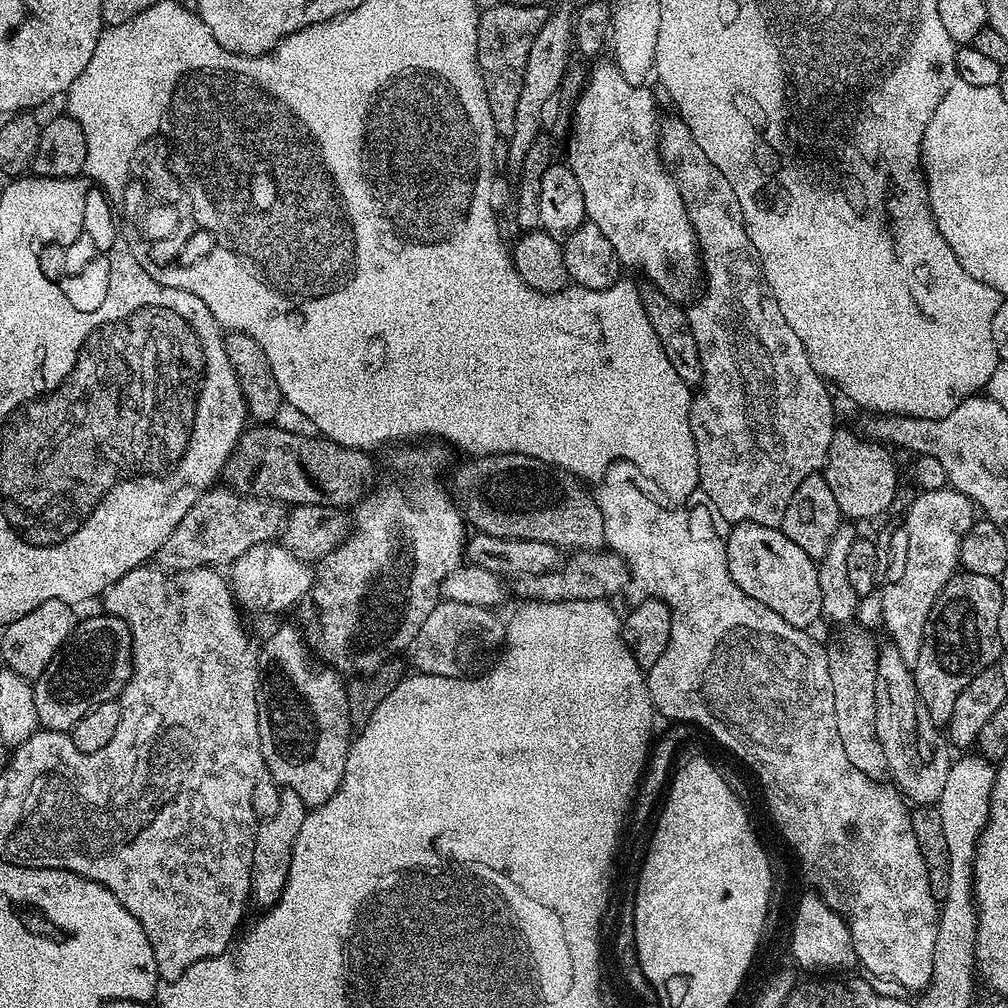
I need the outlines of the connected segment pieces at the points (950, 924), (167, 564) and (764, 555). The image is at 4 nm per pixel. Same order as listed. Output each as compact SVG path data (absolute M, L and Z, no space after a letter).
M964 754L961 760L957 759L953 763L950 774L946 778L946 786L942 790L942 798L939 802L940 817L942 818L942 831L946 834L946 846L948 847L948 878L946 881L946 887L948 889L944 892L944 900L942 896L942 911L939 913L938 920L943 922L944 928L948 928L948 932L972 932L972 914L976 911L976 897L974 895L974 881L972 879L972 867L976 865L976 847L980 841L980 836L984 832L984 828L988 825L988 811L990 810L990 802L992 801L992 787L996 781L996 768L993 761L985 760L983 756L979 754Z
M216 486L202 493L186 510L182 522L166 538L158 553L159 567L170 572L185 572L191 568L231 565L258 543L275 541L286 524L285 505L274 500L257 500L255 496L241 496L224 486Z
M746 522L735 525L728 534L728 545L725 546L722 556L728 562L728 573L732 581L750 598L754 598L760 604L774 610L774 614L790 622L790 626L811 629L811 624L821 619L822 590L818 586L817 561L808 556L806 550L802 550L802 546L794 546L794 542L790 542L790 538L786 538L786 534L780 528Z

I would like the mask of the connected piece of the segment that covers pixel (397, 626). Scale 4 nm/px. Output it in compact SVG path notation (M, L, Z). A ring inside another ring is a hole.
M372 490L355 505L356 513L351 513L350 516L354 527L350 534L344 537L343 544L340 544L333 552L325 553L323 559L319 561L318 567L320 569L318 567L315 569L314 587L310 592L310 599L312 598L313 602L316 603L316 612L320 615L320 640L324 643L325 654L328 655L329 661L327 660L327 663L336 672L340 674L352 672L348 674L353 677L368 676L371 672L377 672L389 660L399 657L411 649L418 630L422 630L422 622L426 622L426 614L430 614L430 610L434 610L437 606L440 581L446 579L450 573L457 571L466 560L464 549L466 544L466 535L464 536L466 516L465 513L463 516L456 509L456 504L452 500L453 497L446 491L442 496L436 496L436 500L432 500L432 504L424 504L424 508L420 508L420 512L408 512L408 516L396 516L396 500L384 500L384 496L377 496Z

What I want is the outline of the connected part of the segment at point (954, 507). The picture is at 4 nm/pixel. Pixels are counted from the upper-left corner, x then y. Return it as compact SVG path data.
M951 486L929 492L921 491L920 497L908 508L904 516L903 531L908 534L906 558L899 569L900 577L889 586L880 600L884 615L884 628L888 631L891 647L902 654L909 666L915 665L922 650L924 631L932 613L934 602L946 582L960 564L960 538L973 531L974 504L968 497Z

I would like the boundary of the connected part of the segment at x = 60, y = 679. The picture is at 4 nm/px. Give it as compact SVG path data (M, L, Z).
M99 615L92 616L89 620L81 619L77 623L63 649L57 652L50 666L46 666L46 670L32 684L41 729L71 733L73 726L90 710L94 710L94 706L117 699L128 685L128 679L132 677L132 635L128 633L127 624L119 616Z

